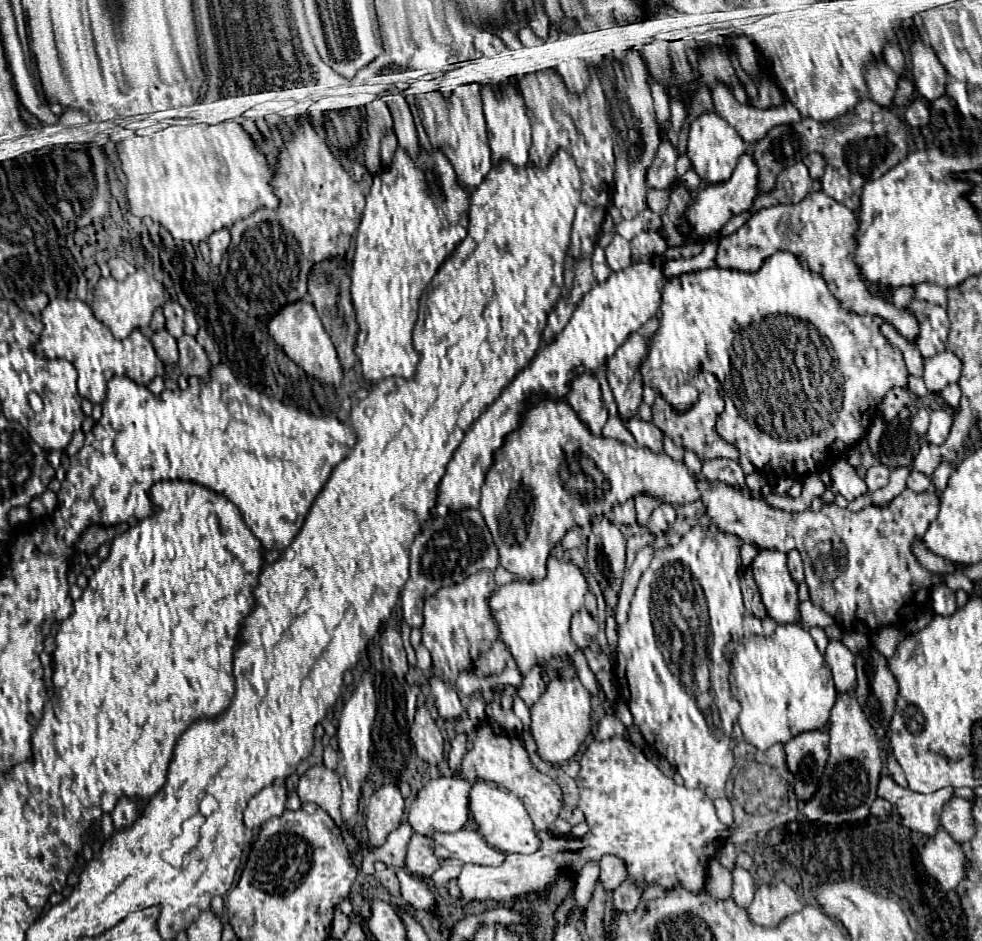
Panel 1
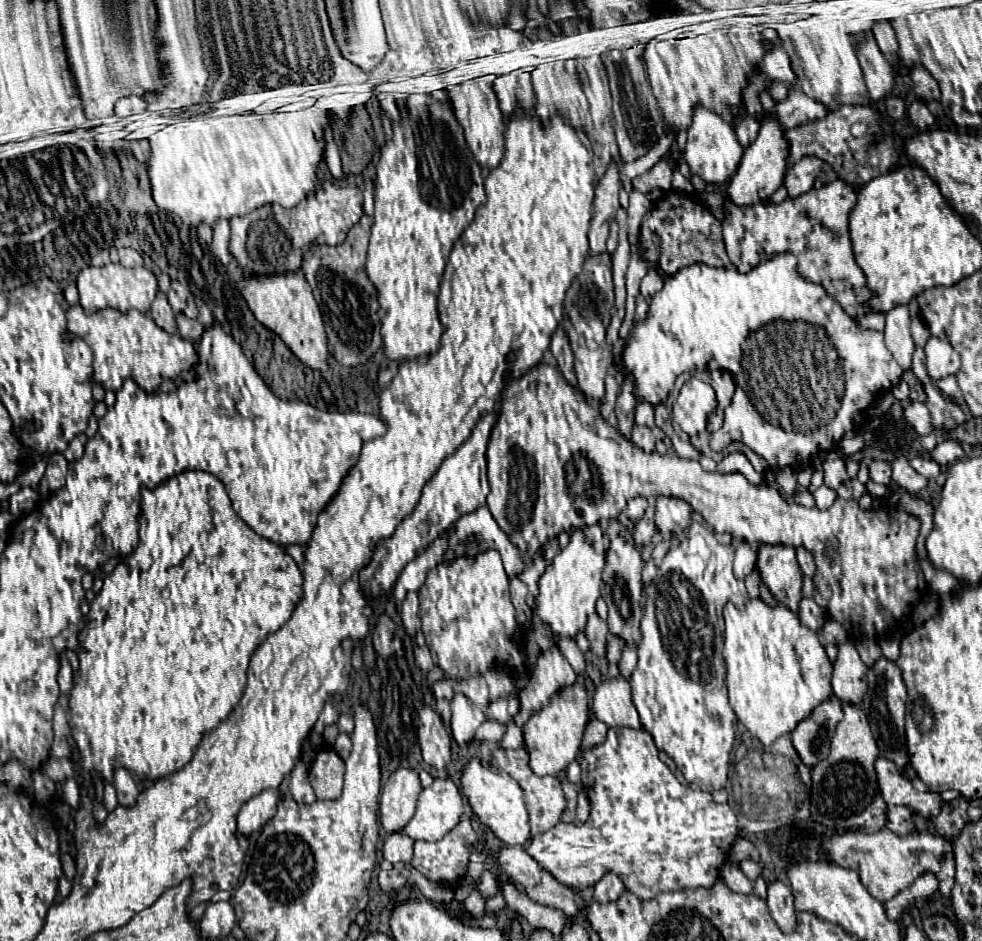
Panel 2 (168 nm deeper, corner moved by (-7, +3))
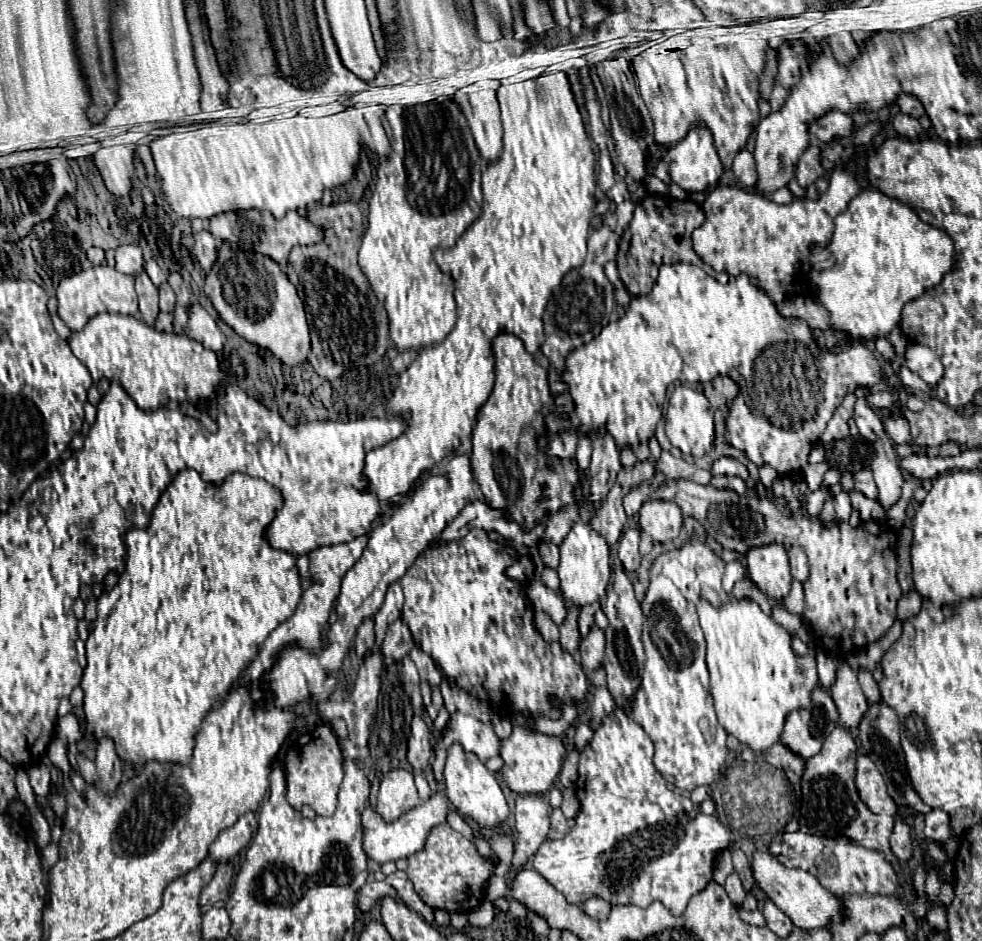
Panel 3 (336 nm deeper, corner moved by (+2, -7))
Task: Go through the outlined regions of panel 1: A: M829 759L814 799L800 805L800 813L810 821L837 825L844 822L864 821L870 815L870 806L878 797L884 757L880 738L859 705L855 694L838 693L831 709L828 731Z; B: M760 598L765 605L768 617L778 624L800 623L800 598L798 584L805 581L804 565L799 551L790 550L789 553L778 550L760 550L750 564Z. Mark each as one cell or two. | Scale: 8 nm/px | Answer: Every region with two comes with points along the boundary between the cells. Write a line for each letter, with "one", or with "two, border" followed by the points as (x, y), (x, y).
A: one
B: two, border (786, 553), (785, 563), (789, 575), (797, 585)

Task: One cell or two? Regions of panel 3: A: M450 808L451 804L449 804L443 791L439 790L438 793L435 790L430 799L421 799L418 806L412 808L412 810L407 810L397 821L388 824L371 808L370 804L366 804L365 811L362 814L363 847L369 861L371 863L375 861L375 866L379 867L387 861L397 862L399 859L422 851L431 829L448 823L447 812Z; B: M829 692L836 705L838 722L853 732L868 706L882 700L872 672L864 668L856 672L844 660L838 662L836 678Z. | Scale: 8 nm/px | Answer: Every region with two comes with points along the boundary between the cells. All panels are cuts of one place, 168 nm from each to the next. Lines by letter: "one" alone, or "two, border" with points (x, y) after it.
A: one
B: two, border (856, 672), (862, 693), (869, 704)

